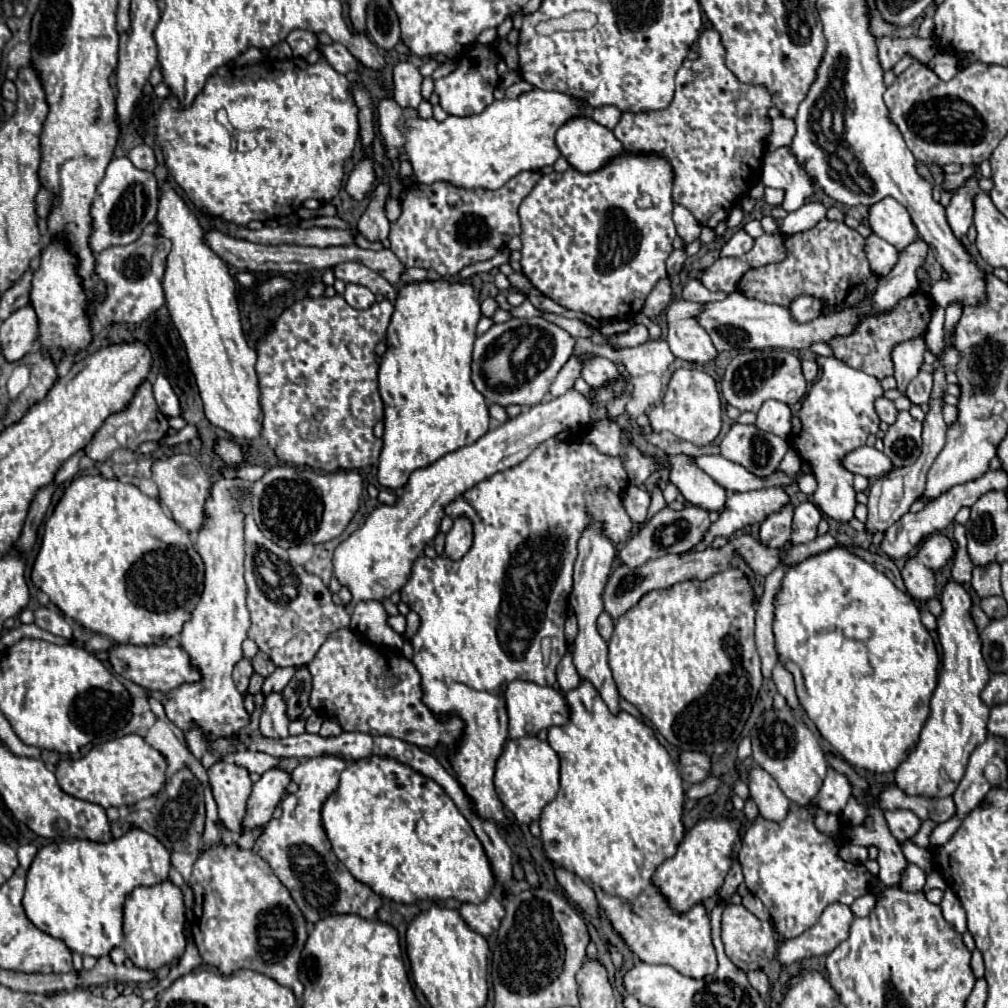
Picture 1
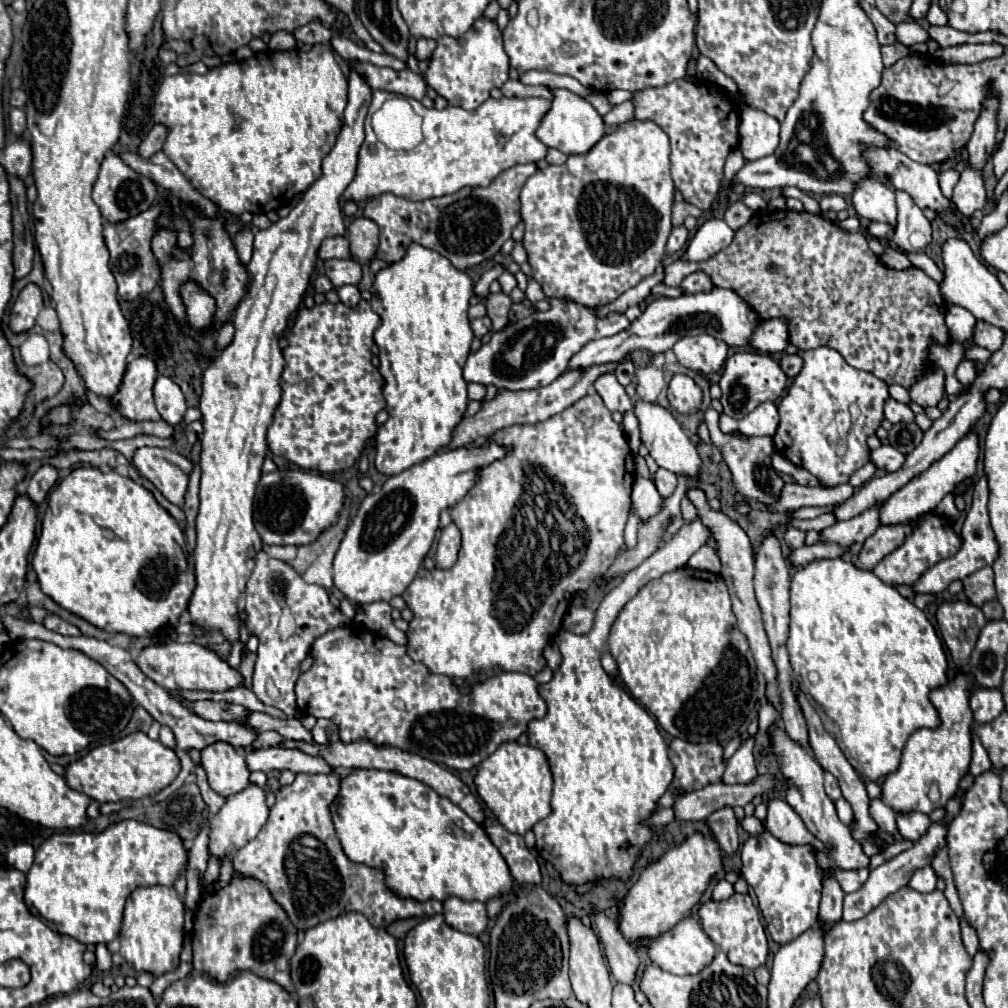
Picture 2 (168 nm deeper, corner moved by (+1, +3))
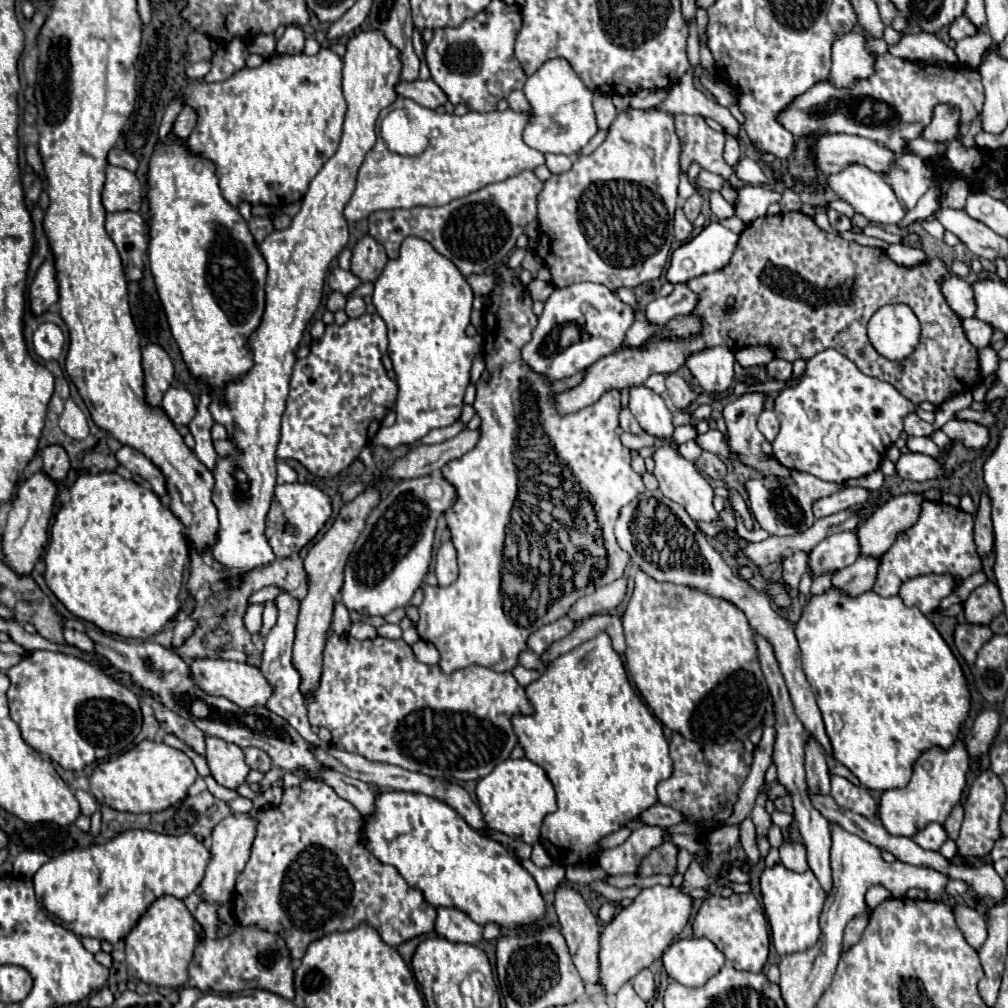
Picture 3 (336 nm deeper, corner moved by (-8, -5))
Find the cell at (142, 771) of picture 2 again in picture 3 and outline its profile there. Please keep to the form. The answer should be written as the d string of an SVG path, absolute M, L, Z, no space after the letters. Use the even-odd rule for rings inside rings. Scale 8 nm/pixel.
M142 740L126 754L100 762L90 774L88 782L90 782L90 794L100 804L120 812L142 814L142 812L160 812L180 802L186 796L188 788L194 784L196 776L198 772L192 760L184 752L164 742L156 744L152 740Z

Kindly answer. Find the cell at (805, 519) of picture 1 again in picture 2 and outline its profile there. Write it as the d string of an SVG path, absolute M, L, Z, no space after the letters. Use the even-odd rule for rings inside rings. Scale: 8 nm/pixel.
M789 528L789 530L785 532L785 544L787 544L791 550L793 550L793 548L801 548L803 542L805 542L805 532L793 530L793 528Z

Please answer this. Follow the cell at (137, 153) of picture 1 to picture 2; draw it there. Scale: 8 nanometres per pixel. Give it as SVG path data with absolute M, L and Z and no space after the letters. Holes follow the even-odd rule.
M155 124L153 130L147 134L147 138L141 142L141 146L139 146L139 154L141 154L143 158L153 156L157 150L163 148L167 134L169 134L167 126L163 126L163 124Z

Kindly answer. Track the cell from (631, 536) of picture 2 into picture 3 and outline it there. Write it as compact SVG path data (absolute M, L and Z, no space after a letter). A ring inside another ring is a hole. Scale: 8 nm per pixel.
M636 568L636 588L632 592L632 598L628 602L628 608L622 616L622 626L624 626L624 636L626 636L626 644L628 644L628 650L626 650L626 668L636 684L636 688L640 690L642 698L646 700L646 704L650 706L650 710L654 712L654 716L664 724L668 726L672 732L678 732L682 734L686 740L694 740L698 744L726 744L730 740L746 740L748 734L758 728L764 720L764 714L770 706L770 692L768 692L768 686L766 686L766 680L764 680L764 674L760 670L760 664L758 664L758 656L756 656L756 644L754 644L754 634L752 634L752 628L748 624L748 618L746 614L736 608L732 602L724 600L724 598L716 598L716 596L710 596L706 592L700 592L696 588L690 588L690 586L682 586L682 584L668 584L668 582L656 582L654 578L650 578L646 572L642 572L640 568Z

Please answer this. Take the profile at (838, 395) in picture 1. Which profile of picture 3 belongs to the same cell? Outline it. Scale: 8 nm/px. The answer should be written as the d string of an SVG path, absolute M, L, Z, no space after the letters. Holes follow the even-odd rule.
M824 350L806 362L802 382L796 388L782 390L774 402L774 412L780 418L780 432L772 444L774 458L788 470L808 472L826 482L842 484L852 476L866 476L878 470L886 448L902 432L902 420L914 410L916 406L892 384L862 374L854 362L836 350Z

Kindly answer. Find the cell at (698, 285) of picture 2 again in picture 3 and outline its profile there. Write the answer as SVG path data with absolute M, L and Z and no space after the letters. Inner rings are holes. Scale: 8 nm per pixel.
M676 284L670 296L666 298L656 296L656 300L648 304L646 318L654 324L664 324L674 316L690 314L696 304L698 304L698 296L690 288L686 288L686 284Z

